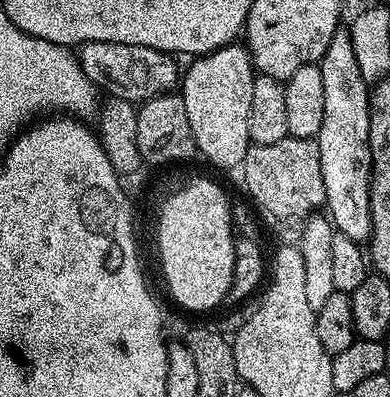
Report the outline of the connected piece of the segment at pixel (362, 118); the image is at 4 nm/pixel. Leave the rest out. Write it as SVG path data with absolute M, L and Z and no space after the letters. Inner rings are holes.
M340 28L328 44L321 62L320 76L324 76L324 121L320 123L320 132L316 139L320 148L320 172L324 176L326 193L325 213L328 215L335 231L344 234L362 244L369 239L372 229L372 212L370 211L370 91L368 80L356 64L356 51L352 49L350 31Z

